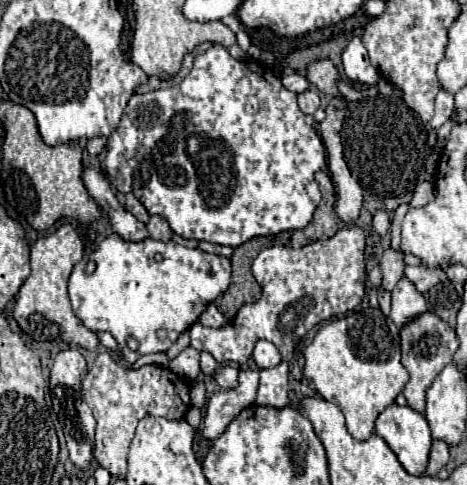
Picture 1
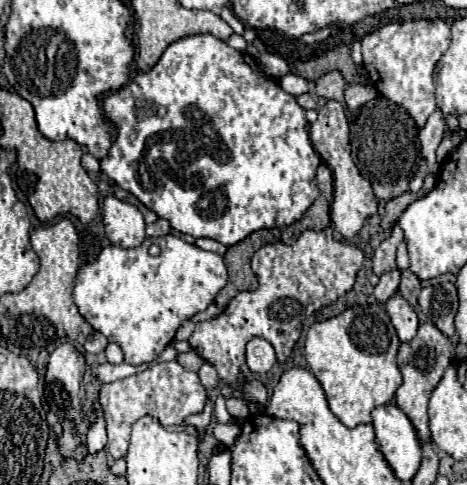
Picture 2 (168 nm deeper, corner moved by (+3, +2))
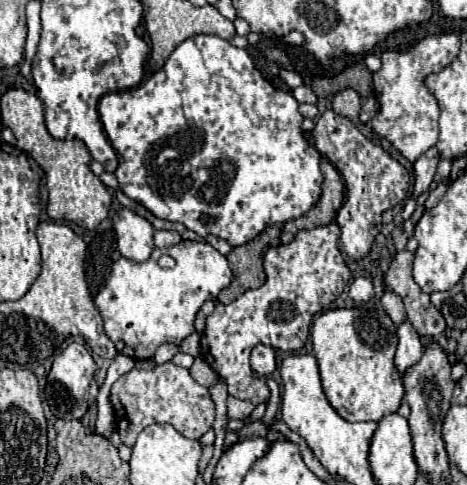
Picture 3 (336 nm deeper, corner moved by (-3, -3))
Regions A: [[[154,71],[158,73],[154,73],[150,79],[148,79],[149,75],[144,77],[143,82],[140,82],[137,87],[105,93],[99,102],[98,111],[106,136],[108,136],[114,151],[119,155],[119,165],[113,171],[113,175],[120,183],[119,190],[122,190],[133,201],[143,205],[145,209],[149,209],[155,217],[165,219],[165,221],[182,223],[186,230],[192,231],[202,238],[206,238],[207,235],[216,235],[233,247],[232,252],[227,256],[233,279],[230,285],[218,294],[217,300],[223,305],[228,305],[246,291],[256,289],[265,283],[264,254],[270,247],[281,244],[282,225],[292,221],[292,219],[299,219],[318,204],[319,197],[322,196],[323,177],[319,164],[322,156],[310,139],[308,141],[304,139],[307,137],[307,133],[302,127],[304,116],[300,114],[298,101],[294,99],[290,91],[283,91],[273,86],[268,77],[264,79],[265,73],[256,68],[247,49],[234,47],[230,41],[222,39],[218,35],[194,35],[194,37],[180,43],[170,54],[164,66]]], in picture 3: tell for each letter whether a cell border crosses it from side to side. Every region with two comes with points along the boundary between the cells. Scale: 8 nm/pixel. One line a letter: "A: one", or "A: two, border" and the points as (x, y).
A: two, border (281, 225), (271, 224), (251, 240), (233, 247)

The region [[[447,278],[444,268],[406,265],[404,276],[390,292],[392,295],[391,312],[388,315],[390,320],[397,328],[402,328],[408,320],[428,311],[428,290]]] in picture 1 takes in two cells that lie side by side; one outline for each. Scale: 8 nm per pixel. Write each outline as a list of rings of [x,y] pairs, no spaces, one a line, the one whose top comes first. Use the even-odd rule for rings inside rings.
[[[406,265],[405,275],[408,280],[415,284],[417,290],[426,296],[432,286],[438,285],[448,278],[447,275],[445,275],[444,268],[433,268],[424,265]]]
[[[405,274],[399,279],[390,294],[392,295],[392,305],[388,317],[397,328],[402,328],[408,320],[429,310],[427,296],[419,292]]]

